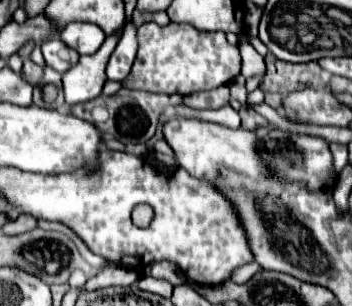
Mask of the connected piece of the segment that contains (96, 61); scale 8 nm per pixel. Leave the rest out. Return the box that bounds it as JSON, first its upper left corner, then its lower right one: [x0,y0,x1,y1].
[63,24,125,104]

